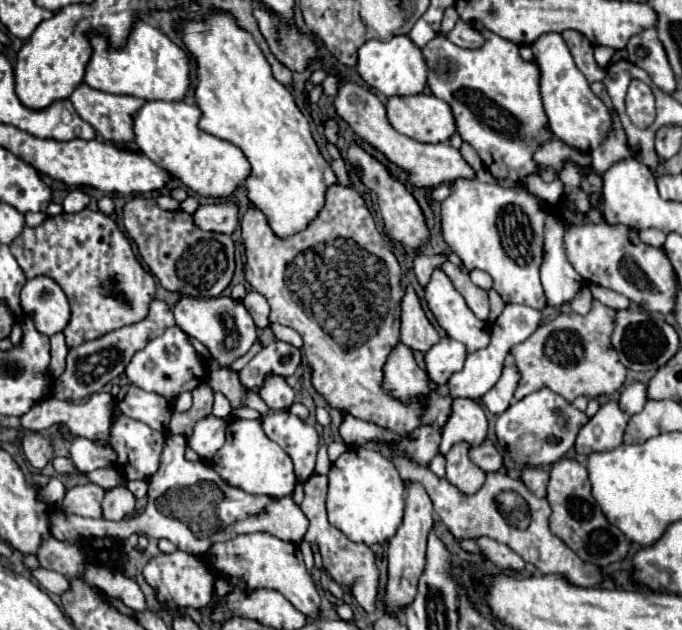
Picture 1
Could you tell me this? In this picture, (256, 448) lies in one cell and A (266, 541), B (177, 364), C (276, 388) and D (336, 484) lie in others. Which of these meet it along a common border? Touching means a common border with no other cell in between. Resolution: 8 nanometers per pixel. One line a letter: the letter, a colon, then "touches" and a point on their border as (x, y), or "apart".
A: apart
B: apart
C: apart
D: apart

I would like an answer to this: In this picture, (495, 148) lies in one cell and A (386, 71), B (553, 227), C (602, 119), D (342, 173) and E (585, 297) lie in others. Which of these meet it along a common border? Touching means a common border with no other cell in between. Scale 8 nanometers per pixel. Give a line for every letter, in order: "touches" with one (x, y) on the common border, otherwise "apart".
A: touches (426, 68)
B: apart
C: touches (540, 93)
D: apart
E: apart

